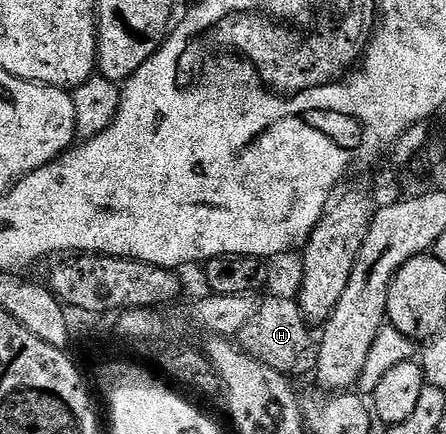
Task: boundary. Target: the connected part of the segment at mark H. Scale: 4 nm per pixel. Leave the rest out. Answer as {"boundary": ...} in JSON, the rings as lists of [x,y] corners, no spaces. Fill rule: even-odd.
{"boundary":[[[271,295],[265,299],[259,301],[255,314],[240,331],[238,340],[244,351],[289,378],[304,376],[307,372],[308,375],[315,373],[318,344],[300,305],[295,299],[287,300]]]}

